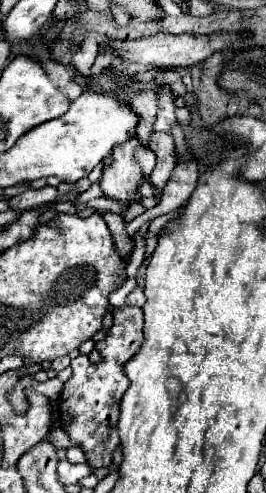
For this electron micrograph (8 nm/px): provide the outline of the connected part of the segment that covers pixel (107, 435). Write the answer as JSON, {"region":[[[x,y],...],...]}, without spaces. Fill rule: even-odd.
{"region":[[[120,306],[114,308],[114,324],[108,330],[106,338],[96,342],[96,350],[102,356],[102,362],[92,364],[88,356],[80,354],[72,360],[72,376],[64,384],[64,390],[58,400],[62,430],[70,436],[74,444],[80,444],[88,464],[92,468],[102,468],[112,462],[112,452],[120,444],[118,438],[118,410],[120,398],[128,388],[128,378],[124,374],[124,364],[140,350],[142,344],[142,308],[138,306]]]}

